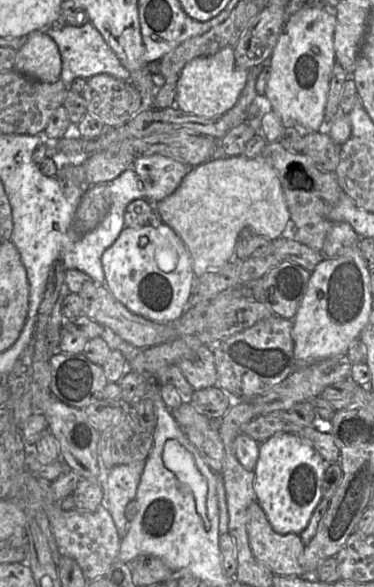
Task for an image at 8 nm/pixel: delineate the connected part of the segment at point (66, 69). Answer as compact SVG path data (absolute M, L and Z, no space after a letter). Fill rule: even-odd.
M90 23L81 27L67 25L61 30L45 28L45 33L49 35L57 44L61 60L62 70L60 79L67 90L75 78L89 79L94 75L105 73L120 80L130 81L129 71L122 65L116 54L106 43L99 31Z

